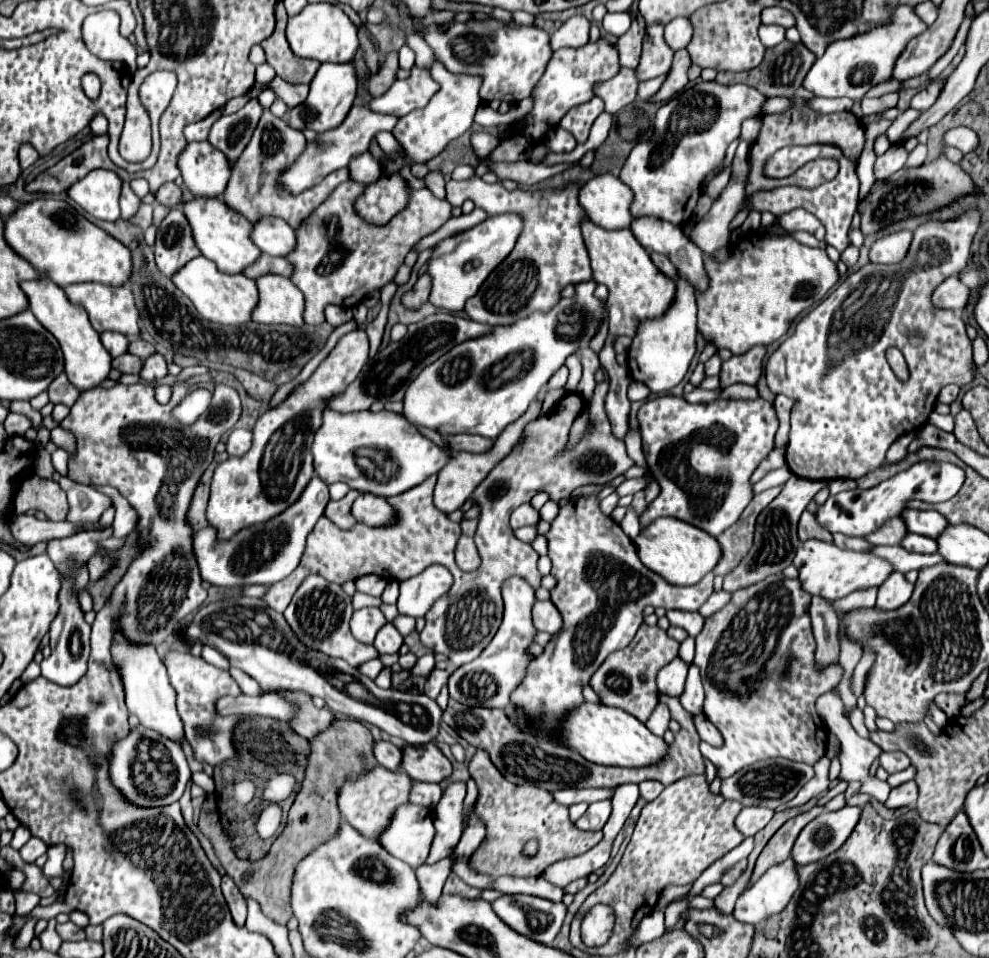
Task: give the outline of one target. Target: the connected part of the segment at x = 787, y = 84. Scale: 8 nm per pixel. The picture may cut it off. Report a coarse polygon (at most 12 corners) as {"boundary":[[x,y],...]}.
{"boundary":[[789,41],[765,51],[759,67],[717,73],[765,97],[791,99],[815,55]]}

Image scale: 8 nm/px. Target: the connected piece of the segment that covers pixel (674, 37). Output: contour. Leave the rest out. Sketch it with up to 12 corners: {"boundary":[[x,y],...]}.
{"boundary":[[689,19],[665,25],[665,43],[673,51],[687,47],[693,35]]}

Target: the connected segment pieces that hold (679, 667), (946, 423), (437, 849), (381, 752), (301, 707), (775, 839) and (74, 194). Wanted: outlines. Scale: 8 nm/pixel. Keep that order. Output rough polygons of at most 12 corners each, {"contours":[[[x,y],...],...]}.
{"contours":[[[677,657],[657,675],[659,693],[681,697],[687,665]],[[933,411],[929,423],[951,433],[955,425],[953,415],[939,415]],[[451,783],[435,807],[427,865],[451,857],[463,833],[467,785]],[[375,741],[373,755],[389,771],[401,767],[401,751],[391,741]],[[265,691],[277,693],[297,707],[289,721],[293,731],[313,739],[329,727],[335,715],[317,709],[311,695],[301,691]],[[823,807],[789,819],[769,839],[755,863],[747,889],[769,867],[783,863],[809,821]],[[95,169],[67,189],[87,213],[119,219],[121,179]]]}

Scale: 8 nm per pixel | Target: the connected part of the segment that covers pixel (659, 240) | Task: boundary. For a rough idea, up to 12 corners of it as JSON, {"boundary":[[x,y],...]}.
{"boundary":[[637,217],[631,231],[645,249],[667,255],[679,277],[707,285],[703,251],[681,227]]}

